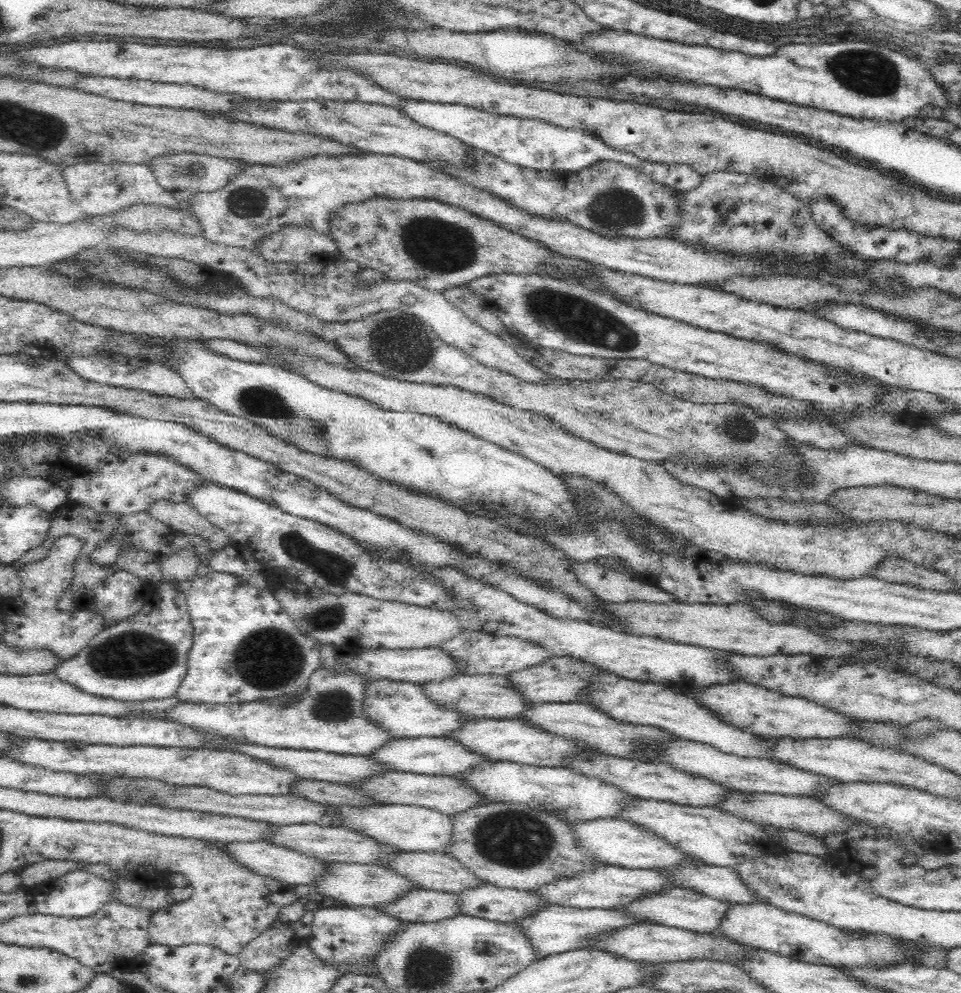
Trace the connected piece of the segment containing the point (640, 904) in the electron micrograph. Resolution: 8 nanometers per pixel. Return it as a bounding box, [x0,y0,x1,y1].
[620,887,730,933]

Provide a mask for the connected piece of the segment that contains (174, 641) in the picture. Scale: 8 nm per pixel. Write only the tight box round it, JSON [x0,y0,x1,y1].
[54,580,194,702]

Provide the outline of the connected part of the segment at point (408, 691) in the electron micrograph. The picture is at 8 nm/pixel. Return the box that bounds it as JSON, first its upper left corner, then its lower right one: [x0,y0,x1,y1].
[365,678,484,738]

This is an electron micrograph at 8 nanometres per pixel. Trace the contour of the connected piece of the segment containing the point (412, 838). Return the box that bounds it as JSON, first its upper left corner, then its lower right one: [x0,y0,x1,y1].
[340,804,453,853]

